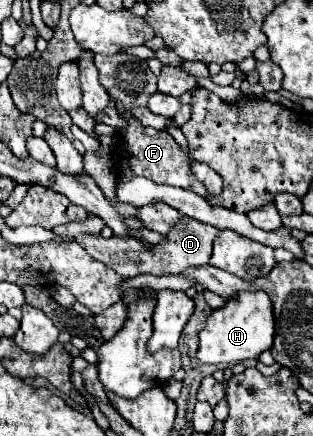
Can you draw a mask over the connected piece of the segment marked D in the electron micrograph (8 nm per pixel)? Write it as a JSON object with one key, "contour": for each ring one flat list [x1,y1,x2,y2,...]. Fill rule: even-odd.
{"contour":[[181,218,177,222,177,228,173,228,173,232,167,234,167,242,155,244,155,246,143,246,133,238,117,238,117,236,105,240,97,234,93,234,93,236,81,234,81,236,77,236,77,242,89,252,89,256,107,264,123,278,133,278,139,274,155,274,155,276,181,274,189,266,207,264,217,234,219,234,219,230,209,224,201,224,199,220,193,220,193,218]]}

